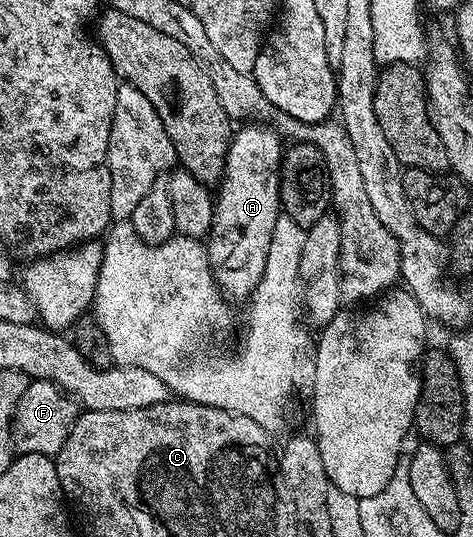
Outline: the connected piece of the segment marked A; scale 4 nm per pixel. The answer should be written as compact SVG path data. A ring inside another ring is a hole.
M251 122L240 128L243 129L240 132L238 129L231 138L227 165L223 168L223 178L215 196L215 221L211 223L211 230L205 237L205 243L207 257L220 293L224 297L232 296L233 299L243 302L250 297L257 282L261 282L261 274L265 274L265 262L269 258L269 242L273 237L273 226L277 226L277 218L281 215L279 165L283 163L285 144L274 127Z

